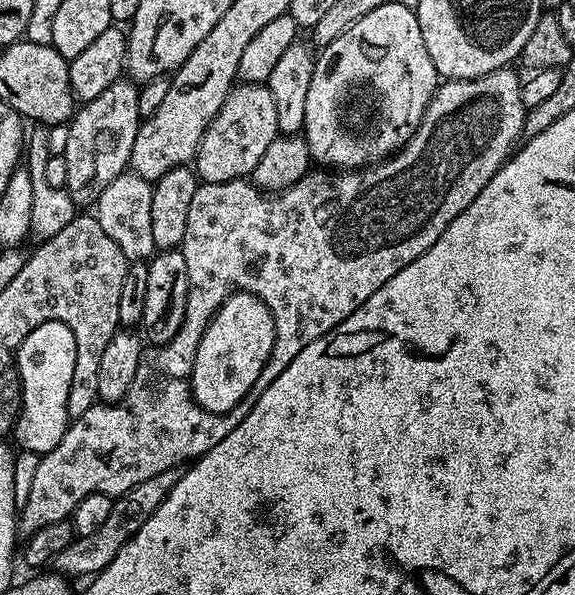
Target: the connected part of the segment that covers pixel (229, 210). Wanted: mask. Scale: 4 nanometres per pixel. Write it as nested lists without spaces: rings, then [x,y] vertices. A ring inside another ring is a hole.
[[[506,67],[496,69],[487,75],[476,77],[470,81],[442,80],[433,92],[433,98],[429,100],[424,119],[411,135],[409,142],[397,150],[393,156],[385,158],[378,164],[356,171],[317,171],[321,173],[310,171],[303,175],[303,179],[299,179],[299,183],[295,183],[289,189],[282,189],[279,193],[267,193],[264,189],[257,188],[249,179],[228,181],[227,183],[198,184],[195,199],[191,199],[191,208],[187,211],[187,231],[183,231],[183,239],[179,246],[183,259],[187,263],[187,279],[189,280],[187,311],[183,315],[183,327],[179,327],[175,339],[171,339],[166,345],[154,345],[142,352],[139,367],[135,371],[135,383],[131,383],[131,387],[127,387],[127,395],[123,395],[123,399],[112,403],[95,404],[87,411],[83,411],[83,415],[72,418],[63,439],[59,439],[56,447],[50,453],[40,454],[41,462],[39,467],[36,468],[31,491],[28,492],[25,505],[20,506],[19,509],[20,532],[30,535],[39,531],[40,528],[47,527],[48,524],[57,524],[60,521],[72,518],[75,507],[79,507],[79,503],[83,503],[83,499],[87,499],[87,495],[102,493],[116,499],[122,493],[131,491],[131,487],[151,479],[151,475],[159,475],[160,472],[168,469],[184,466],[186,463],[203,456],[207,451],[211,451],[211,447],[215,447],[215,443],[227,439],[227,435],[231,435],[231,431],[235,431],[235,427],[239,427],[239,423],[243,423],[243,419],[247,419],[247,415],[255,407],[259,395],[263,395],[263,391],[267,391],[267,387],[271,387],[271,383],[275,383],[275,379],[279,379],[279,375],[283,375],[283,371],[287,371],[287,367],[291,367],[291,359],[295,359],[295,355],[299,355],[299,351],[303,351],[303,347],[307,347],[307,343],[315,343],[315,339],[327,335],[339,323],[343,323],[343,319],[350,317],[360,305],[367,303],[367,299],[371,299],[371,295],[375,295],[375,291],[379,291],[379,287],[383,287],[383,283],[387,283],[387,279],[391,279],[391,275],[403,271],[403,267],[407,267],[407,263],[422,257],[435,243],[435,239],[439,239],[439,235],[443,235],[446,227],[476,199],[479,191],[483,191],[483,187],[487,187],[487,183],[509,160],[515,146],[522,140],[527,110],[521,98],[522,78],[520,76],[516,77],[512,73],[513,71],[512,68]],[[239,292],[247,292],[257,296],[270,309],[277,338],[274,339],[274,349],[271,351],[266,365],[245,397],[240,399],[239,403],[236,403],[235,407],[226,413],[215,414],[197,405],[193,400],[190,385],[192,365],[195,363],[200,340],[203,339],[204,331],[208,327],[209,321],[212,320],[213,314],[217,312],[217,309],[229,296]]]

